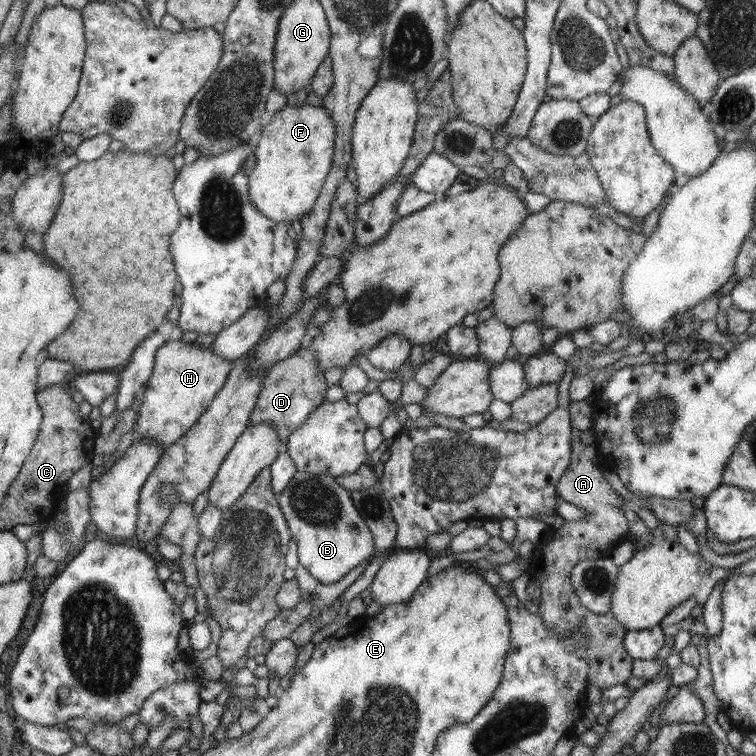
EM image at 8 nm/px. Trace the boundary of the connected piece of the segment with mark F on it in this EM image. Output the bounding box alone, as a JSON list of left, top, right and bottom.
[249,103,335,223]

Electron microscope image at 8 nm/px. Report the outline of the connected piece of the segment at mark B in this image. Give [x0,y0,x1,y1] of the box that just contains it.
[278,471,375,584]

